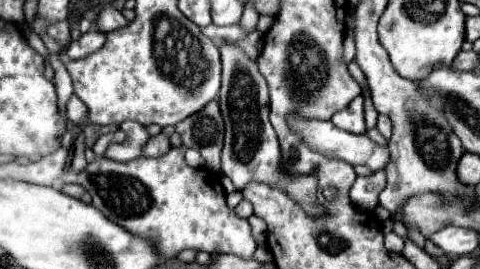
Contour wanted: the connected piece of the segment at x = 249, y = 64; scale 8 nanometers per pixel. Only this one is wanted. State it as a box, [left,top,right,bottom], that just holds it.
[219,43,319,215]

